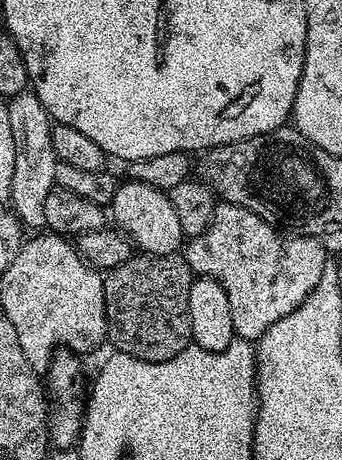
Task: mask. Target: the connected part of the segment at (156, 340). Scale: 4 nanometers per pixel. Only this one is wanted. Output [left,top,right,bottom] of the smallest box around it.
[102,254,192,363]

